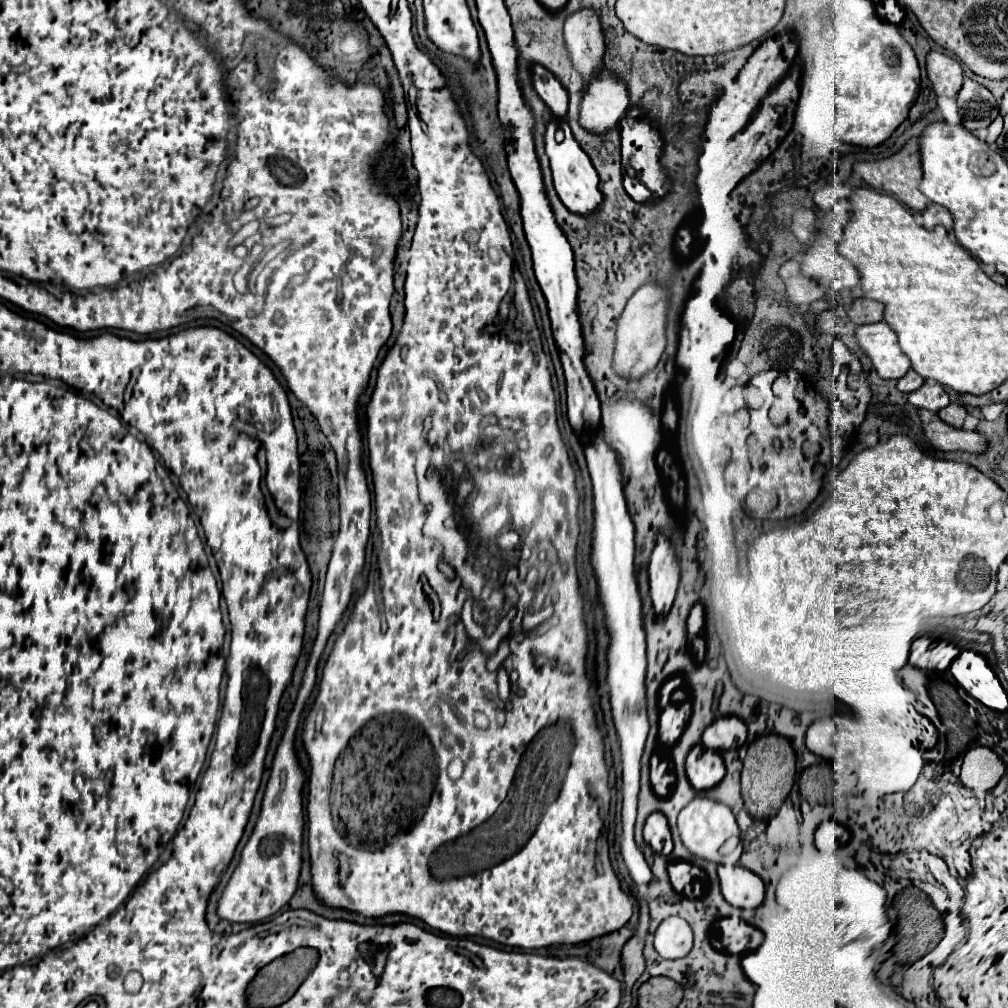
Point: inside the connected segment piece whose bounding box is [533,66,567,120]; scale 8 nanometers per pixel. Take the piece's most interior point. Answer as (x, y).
(548, 87)

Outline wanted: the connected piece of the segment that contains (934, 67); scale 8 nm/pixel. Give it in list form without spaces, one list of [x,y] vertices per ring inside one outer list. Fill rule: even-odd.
[[[943,52],[927,54],[927,76],[937,96],[957,96],[963,84],[961,64]]]

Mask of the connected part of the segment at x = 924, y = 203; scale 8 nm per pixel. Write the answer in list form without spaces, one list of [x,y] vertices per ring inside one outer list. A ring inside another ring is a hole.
[[[909,140],[905,144],[905,148],[891,156],[891,158],[885,158],[885,160],[873,160],[873,162],[857,162],[853,166],[853,172],[859,174],[863,178],[863,182],[867,186],[871,186],[873,190],[879,190],[879,192],[889,192],[893,196],[899,198],[899,202],[907,204],[911,210],[915,212],[923,212],[931,202],[927,196],[921,194],[919,190],[919,184],[921,184],[921,176],[923,176],[923,170],[921,170],[921,156],[919,156],[919,144],[915,144],[915,140]]]

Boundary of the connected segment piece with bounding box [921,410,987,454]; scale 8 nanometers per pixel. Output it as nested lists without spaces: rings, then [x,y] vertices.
[[[921,410],[921,420],[923,420],[923,430],[927,440],[945,452],[951,450],[965,450],[973,454],[983,454],[987,450],[987,438],[979,432],[967,432],[963,428],[955,428],[945,424],[937,414],[929,410]]]

